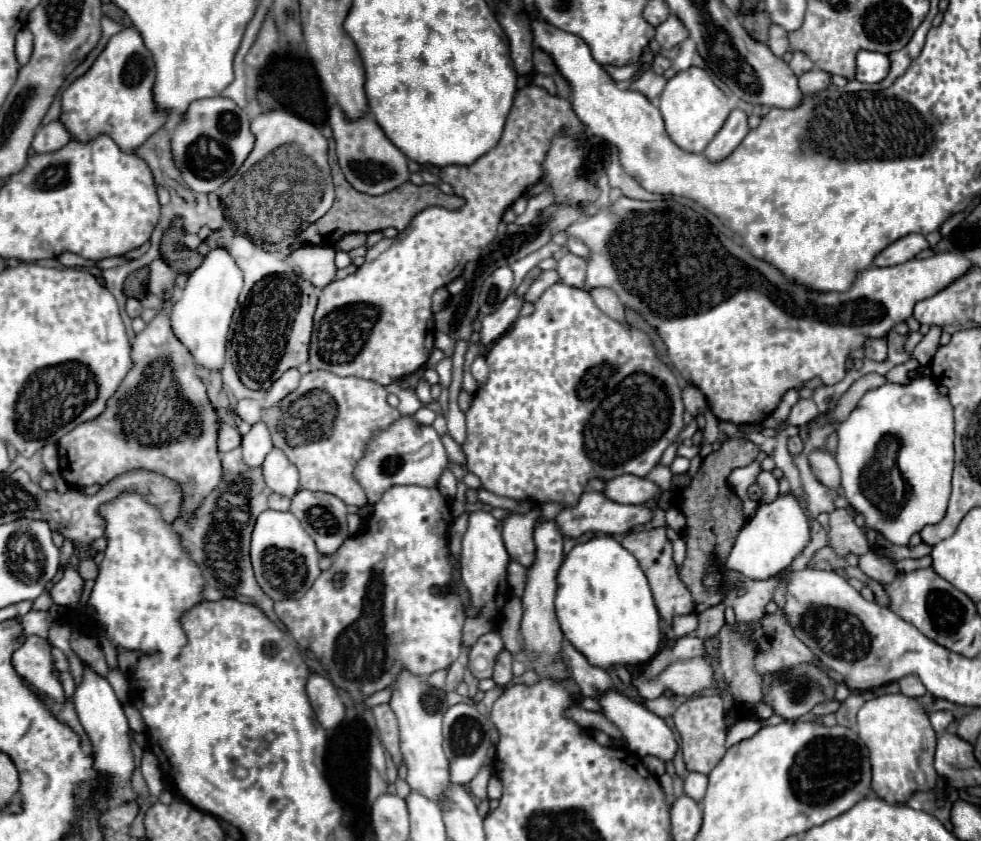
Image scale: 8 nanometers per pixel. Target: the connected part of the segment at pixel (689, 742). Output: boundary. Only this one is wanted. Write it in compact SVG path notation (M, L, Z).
M694 697L694 699L688 699L684 705L680 705L674 711L672 719L682 737L682 755L684 755L684 763L686 763L688 771L708 775L718 765L718 761L724 757L726 735L728 735L724 717L726 717L726 713L724 713L722 697L710 697L710 699Z

